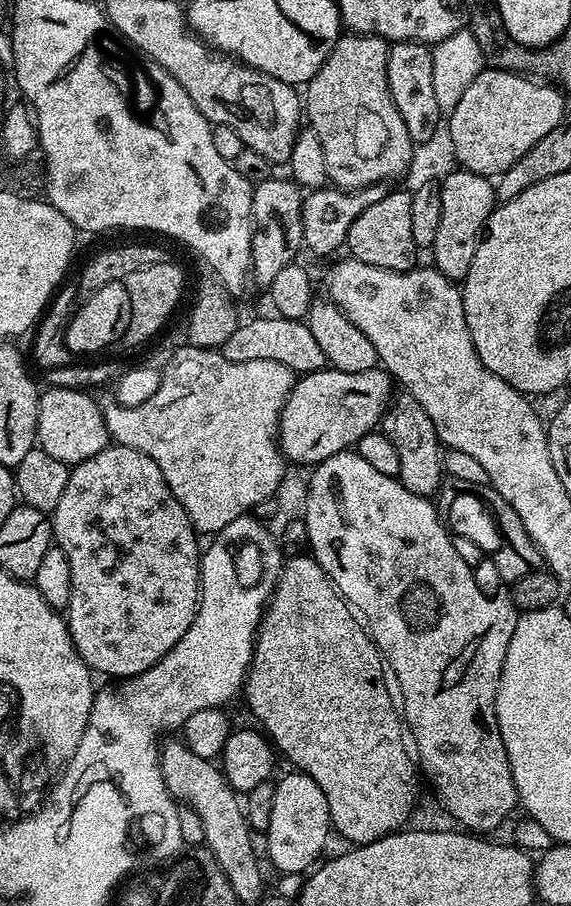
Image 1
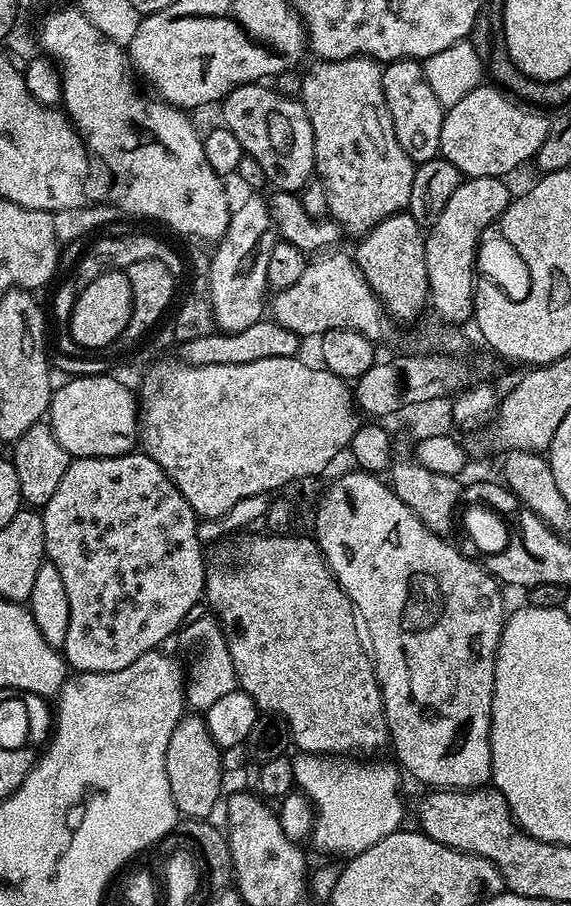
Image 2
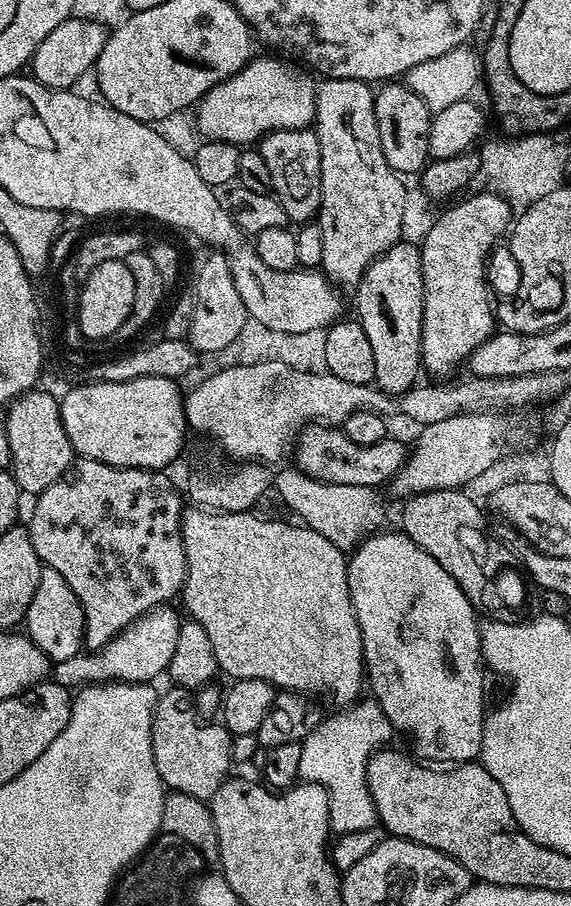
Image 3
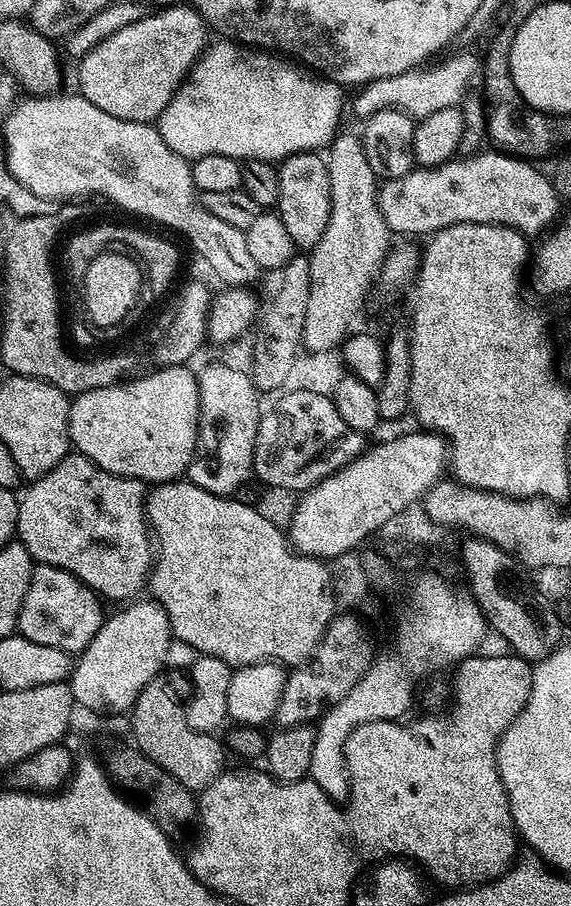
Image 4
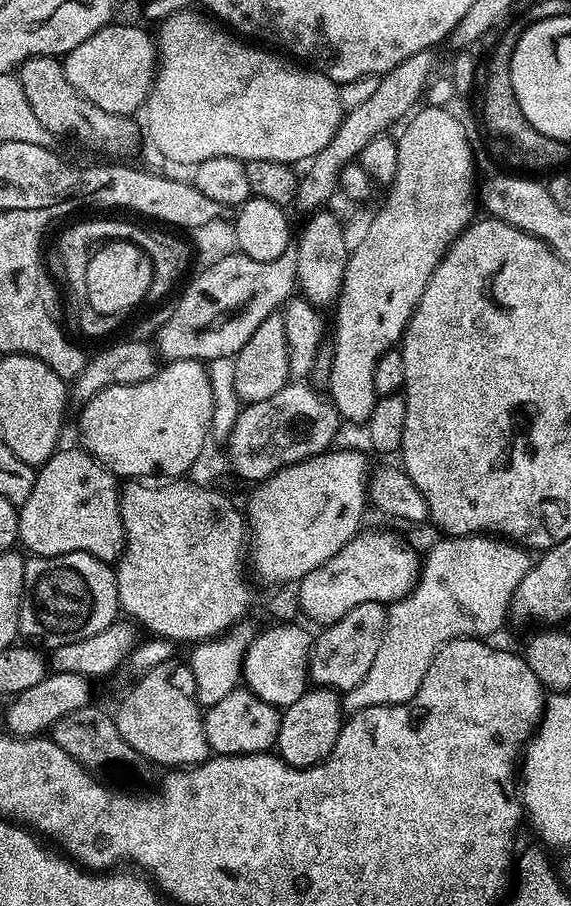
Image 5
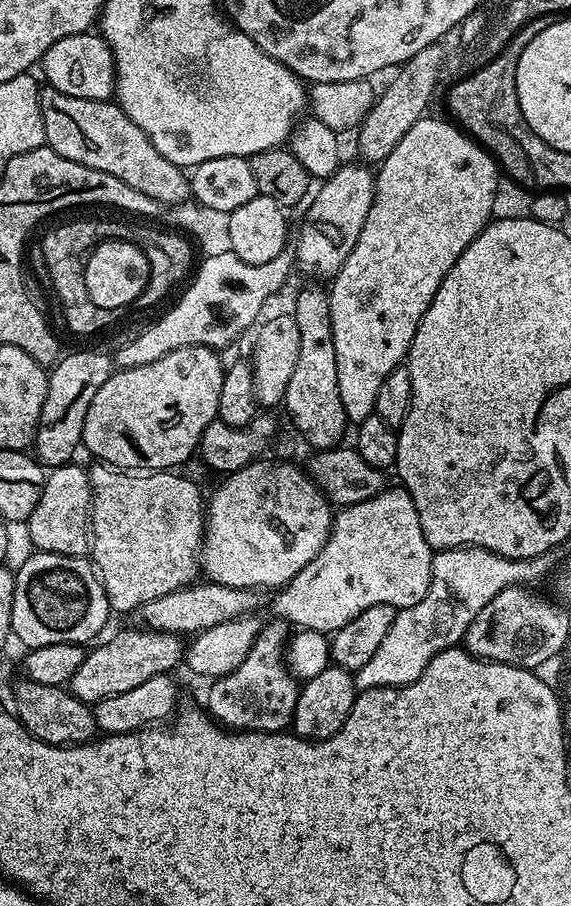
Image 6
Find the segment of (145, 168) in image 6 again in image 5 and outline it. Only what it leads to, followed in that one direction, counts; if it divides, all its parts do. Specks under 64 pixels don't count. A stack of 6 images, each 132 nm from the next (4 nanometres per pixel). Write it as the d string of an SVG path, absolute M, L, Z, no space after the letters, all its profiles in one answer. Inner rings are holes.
M31 56L20 65L18 79L30 109L34 110L35 117L53 137L73 136L78 143L97 148L100 152L112 155L109 156L112 158L128 158L124 156L130 155L139 146L142 132L137 121L135 124L132 116L110 114L73 92L64 73L64 65L57 57Z

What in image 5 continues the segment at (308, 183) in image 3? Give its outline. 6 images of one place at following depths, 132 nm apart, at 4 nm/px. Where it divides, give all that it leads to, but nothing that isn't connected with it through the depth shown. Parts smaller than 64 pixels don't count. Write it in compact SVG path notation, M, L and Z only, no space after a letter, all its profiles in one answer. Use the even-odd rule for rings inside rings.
M316 210L304 225L294 240L296 254L296 279L303 299L311 300L317 306L333 305L340 297L344 271L348 265L350 244L344 241L344 228L340 220L328 210Z

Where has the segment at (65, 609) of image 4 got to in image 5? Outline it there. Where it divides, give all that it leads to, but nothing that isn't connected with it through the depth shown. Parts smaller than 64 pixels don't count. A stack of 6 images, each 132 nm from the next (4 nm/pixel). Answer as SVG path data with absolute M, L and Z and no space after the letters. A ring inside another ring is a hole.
M85 552L32 556L27 561L24 597L20 603L20 636L28 639L25 641L48 650L66 642L78 642L78 638L102 634L106 626L117 623L121 612L116 574L111 563Z

